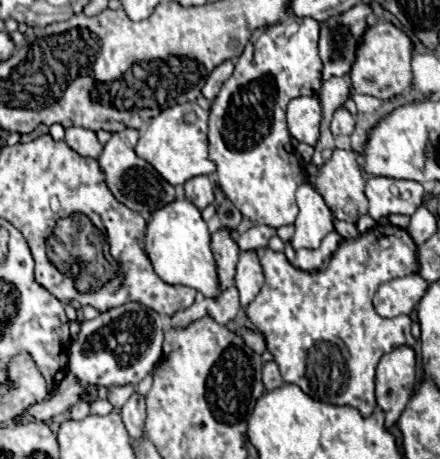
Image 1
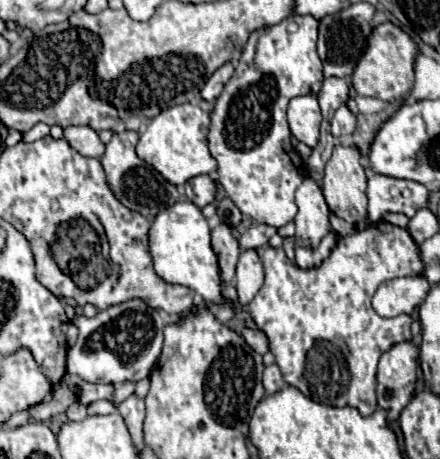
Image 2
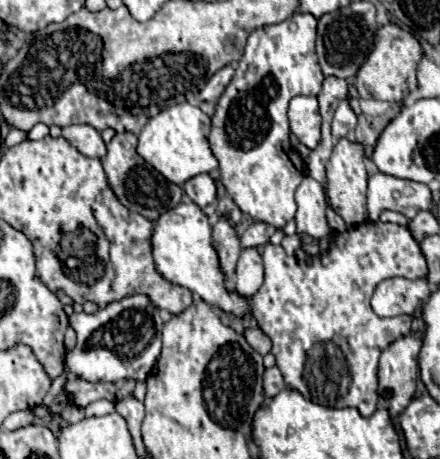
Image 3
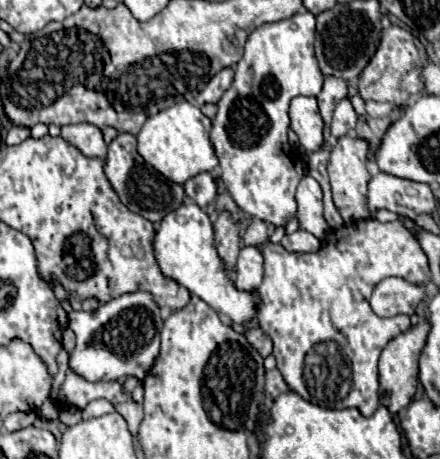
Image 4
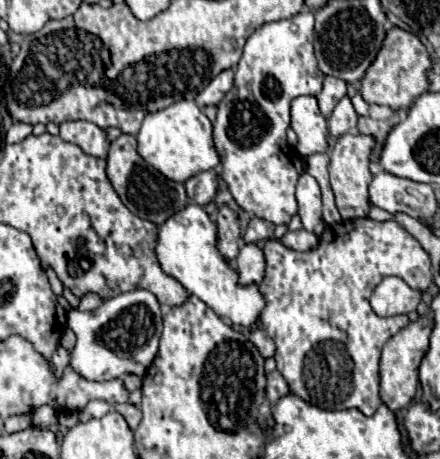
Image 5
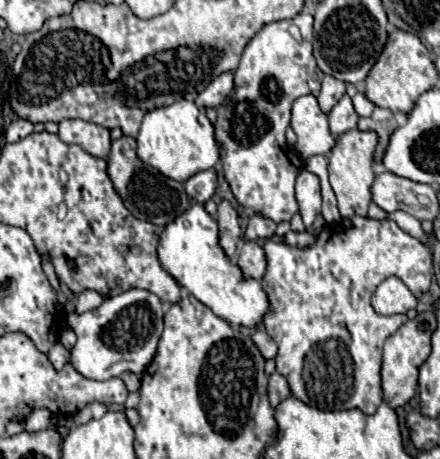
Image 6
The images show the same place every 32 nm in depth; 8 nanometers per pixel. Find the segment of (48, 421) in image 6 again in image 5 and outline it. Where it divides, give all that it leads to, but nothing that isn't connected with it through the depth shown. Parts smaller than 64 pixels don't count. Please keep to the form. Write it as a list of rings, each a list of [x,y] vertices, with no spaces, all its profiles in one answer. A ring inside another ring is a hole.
[[[44,405],[32,412],[33,427],[48,427],[58,421],[57,412],[50,406]]]

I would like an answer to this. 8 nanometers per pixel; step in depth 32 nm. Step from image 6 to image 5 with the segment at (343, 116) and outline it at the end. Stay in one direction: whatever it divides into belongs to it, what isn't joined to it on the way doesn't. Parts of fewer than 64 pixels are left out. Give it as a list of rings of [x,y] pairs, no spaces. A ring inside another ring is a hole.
[[[344,96],[344,98],[336,104],[336,108],[334,108],[334,112],[332,112],[330,120],[328,120],[330,134],[332,134],[334,138],[338,138],[338,136],[342,136],[342,134],[346,134],[346,132],[352,132],[352,130],[356,128],[356,122],[358,122],[358,114],[356,114],[356,110],[354,110],[350,98]]]

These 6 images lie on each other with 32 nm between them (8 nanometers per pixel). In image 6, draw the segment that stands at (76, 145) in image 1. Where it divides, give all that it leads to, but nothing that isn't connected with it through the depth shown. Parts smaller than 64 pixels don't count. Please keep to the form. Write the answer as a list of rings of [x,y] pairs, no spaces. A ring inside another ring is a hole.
[[[62,120],[58,126],[58,136],[62,142],[76,144],[96,158],[108,158],[112,146],[108,128],[84,120]]]

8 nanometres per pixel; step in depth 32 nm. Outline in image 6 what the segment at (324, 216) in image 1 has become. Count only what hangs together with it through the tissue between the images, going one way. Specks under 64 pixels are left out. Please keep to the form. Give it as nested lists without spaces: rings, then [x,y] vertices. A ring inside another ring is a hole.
[[[302,170],[296,178],[296,200],[300,206],[300,216],[306,226],[312,226],[314,218],[320,214],[322,196],[320,196],[320,180],[316,174]]]

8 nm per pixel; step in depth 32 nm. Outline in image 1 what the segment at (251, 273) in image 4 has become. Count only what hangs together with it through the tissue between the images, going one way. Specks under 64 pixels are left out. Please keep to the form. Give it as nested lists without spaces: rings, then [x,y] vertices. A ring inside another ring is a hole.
[[[240,252],[236,266],[236,288],[240,292],[240,304],[248,306],[264,284],[264,274],[256,252]]]

